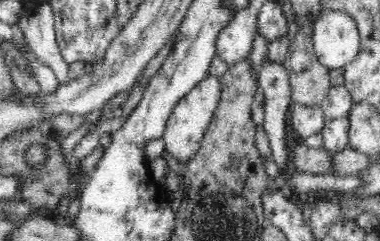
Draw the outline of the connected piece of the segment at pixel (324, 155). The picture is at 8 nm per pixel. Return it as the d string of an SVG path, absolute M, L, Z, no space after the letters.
M304 142L297 144L294 149L291 149L289 165L292 171L304 171L313 175L333 174L329 152L321 148L309 148Z

